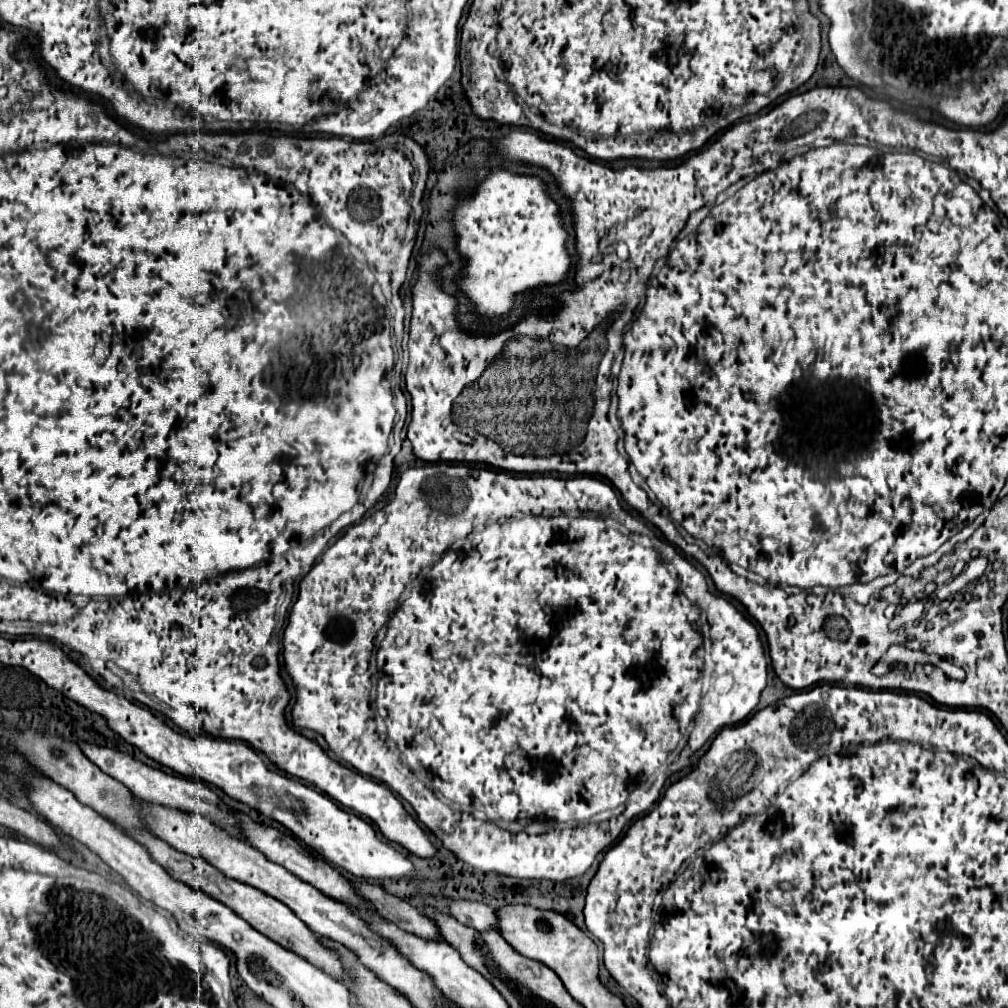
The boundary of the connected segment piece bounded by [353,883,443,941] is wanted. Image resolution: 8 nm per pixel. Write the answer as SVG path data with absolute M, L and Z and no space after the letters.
M353 883L353 885L357 887L359 895L365 895L365 899L369 899L385 919L389 919L403 931L413 933L425 941L443 941L435 921L421 915L415 907L411 907L403 899L385 893L377 885L369 885L369 883Z

